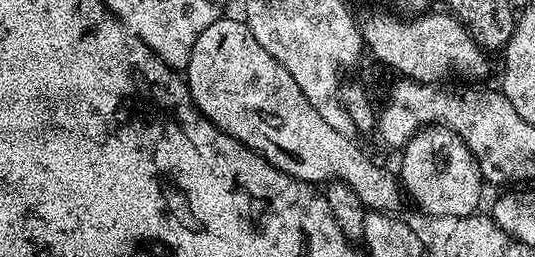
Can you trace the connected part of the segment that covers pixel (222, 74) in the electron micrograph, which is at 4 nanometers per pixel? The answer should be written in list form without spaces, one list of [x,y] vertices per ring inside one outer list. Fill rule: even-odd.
[[[216,18],[212,21],[212,25],[208,25],[208,29],[204,29],[204,33],[200,33],[200,37],[196,37],[196,45],[192,45],[190,60],[184,69],[184,78],[186,81],[186,88],[190,90],[189,98],[194,102],[194,106],[197,107],[198,112],[201,113],[205,119],[212,121],[212,125],[216,125],[225,135],[232,137],[237,143],[243,143],[257,155],[263,155],[276,169],[288,173],[292,178],[298,179],[302,183],[311,185],[323,185],[322,183],[328,182],[329,179],[343,179],[343,181],[354,190],[355,197],[363,203],[365,206],[364,208],[383,213],[394,211],[394,202],[398,199],[398,191],[400,193],[400,183],[396,178],[395,172],[393,170],[392,172],[385,171],[380,164],[373,163],[373,161],[353,143],[355,140],[351,138],[351,136],[345,135],[344,133],[336,133],[336,131],[316,113],[312,105],[308,103],[308,98],[304,97],[304,93],[301,92],[301,87],[297,85],[295,78],[292,77],[288,69],[286,69],[280,61],[272,57],[272,54],[268,53],[267,49],[264,49],[264,46],[260,45],[259,41],[256,41],[256,38],[252,35],[241,18]]]

